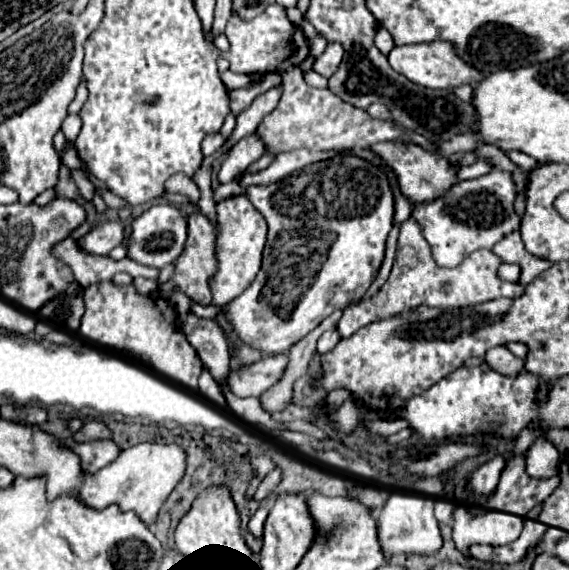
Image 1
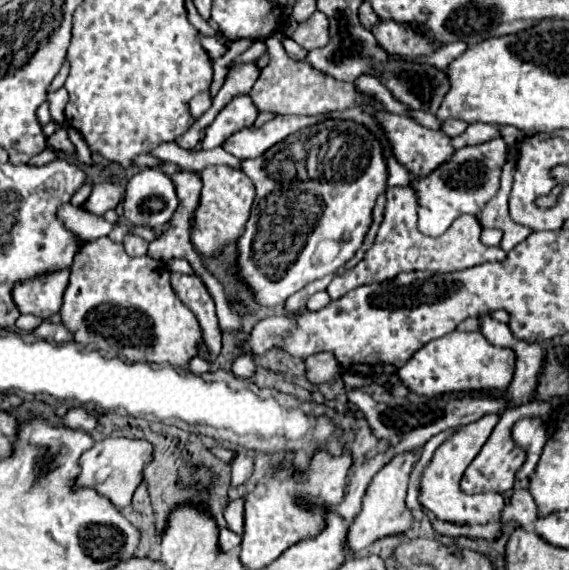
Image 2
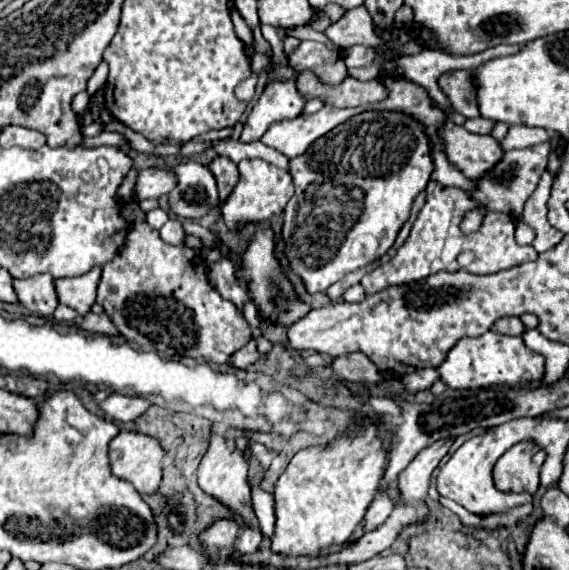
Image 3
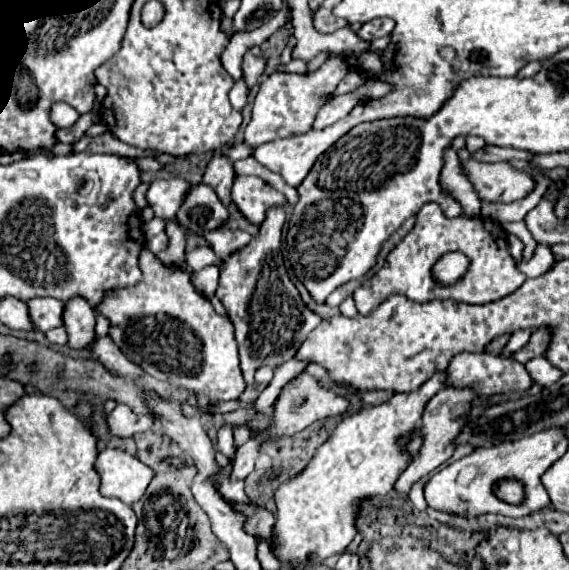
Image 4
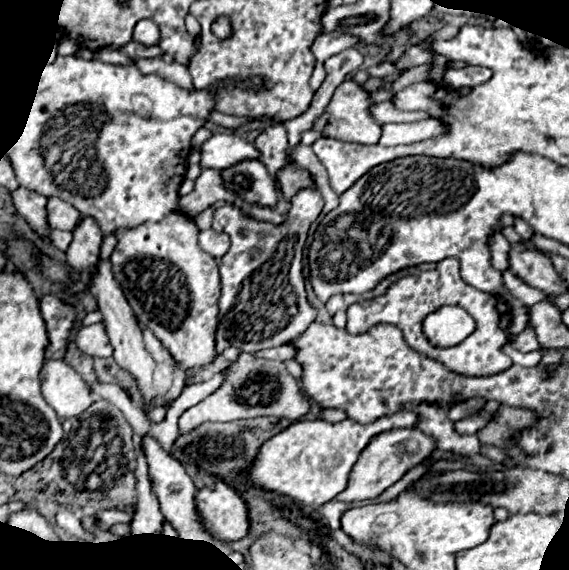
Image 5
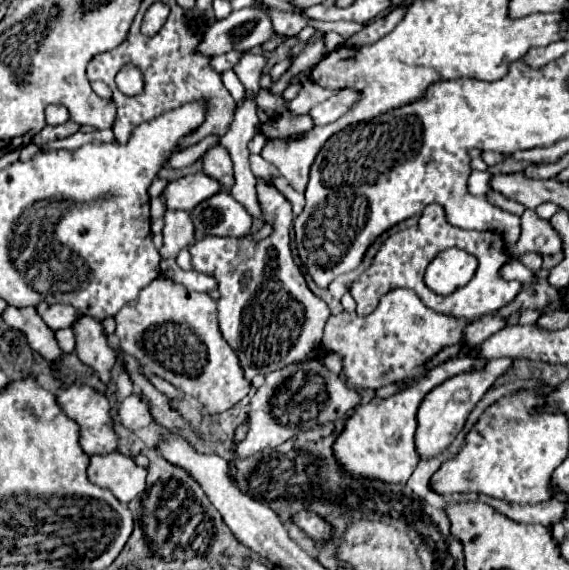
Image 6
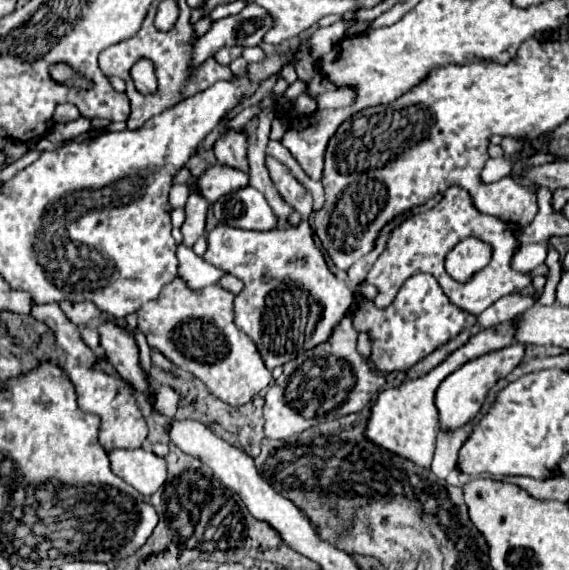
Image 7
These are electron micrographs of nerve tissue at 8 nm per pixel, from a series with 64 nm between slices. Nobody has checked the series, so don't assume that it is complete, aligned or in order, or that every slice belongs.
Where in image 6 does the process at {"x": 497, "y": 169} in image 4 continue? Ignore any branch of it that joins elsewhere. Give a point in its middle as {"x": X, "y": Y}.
{"x": 530, "y": 193}

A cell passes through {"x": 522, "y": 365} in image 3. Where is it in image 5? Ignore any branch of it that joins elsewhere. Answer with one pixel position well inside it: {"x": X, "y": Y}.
{"x": 432, "y": 423}

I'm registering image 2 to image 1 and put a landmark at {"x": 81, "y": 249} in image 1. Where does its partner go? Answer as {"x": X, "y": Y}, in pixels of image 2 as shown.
{"x": 70, "y": 213}

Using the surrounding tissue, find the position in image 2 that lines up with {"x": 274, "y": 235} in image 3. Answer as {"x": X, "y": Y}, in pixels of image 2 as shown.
{"x": 237, "y": 241}

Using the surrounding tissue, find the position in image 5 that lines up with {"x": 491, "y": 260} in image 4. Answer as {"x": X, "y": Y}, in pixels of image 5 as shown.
{"x": 489, "y": 332}

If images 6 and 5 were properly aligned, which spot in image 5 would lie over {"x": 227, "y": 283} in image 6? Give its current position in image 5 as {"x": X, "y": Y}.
{"x": 236, "y": 253}

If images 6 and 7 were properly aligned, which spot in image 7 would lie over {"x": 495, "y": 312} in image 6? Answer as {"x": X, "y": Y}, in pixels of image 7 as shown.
{"x": 514, "y": 296}

